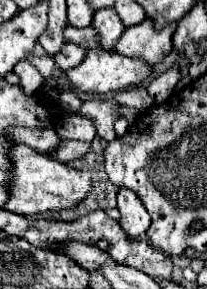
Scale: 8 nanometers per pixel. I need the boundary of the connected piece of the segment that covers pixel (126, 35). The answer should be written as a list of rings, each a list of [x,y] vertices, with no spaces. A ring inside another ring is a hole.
[[[143,20],[137,26],[125,28],[113,50],[121,56],[139,58],[145,60],[149,66],[155,66],[173,50],[173,32],[175,26],[169,26],[167,30],[151,30],[151,22]]]

